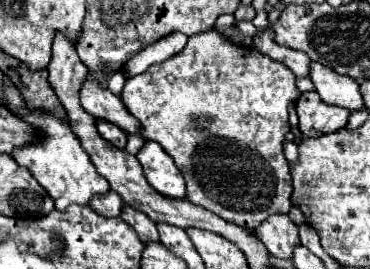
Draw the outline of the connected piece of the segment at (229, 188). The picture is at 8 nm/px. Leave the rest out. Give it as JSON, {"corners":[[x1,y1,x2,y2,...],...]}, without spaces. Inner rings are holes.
{"corners":[[205,31,199,35,191,35,185,49,173,57,169,57,163,63,151,65,145,73,135,75,135,77,127,77,125,87,121,91,121,101,125,103,127,111,141,123,139,135,143,135,145,139,157,141,167,155,173,157,173,161,177,163,177,167,181,169,185,181,187,181,187,199,191,203,197,203,209,211,213,211,215,215,223,217,229,223,235,223,239,227,245,229,255,229,259,227,259,223,263,223,263,219,267,219,267,215,273,213,289,213,291,209,291,191,293,191,293,183,291,183,291,173,289,173,289,163,283,155,283,143,285,143,285,135,291,131,289,125,289,107,299,99,301,91,297,87,297,77,293,75,293,71,289,71,283,63,277,63,275,59,269,59,267,55,261,55,249,47,241,47,233,41,229,41,227,37,223,37,217,31],[195,119,201,121,201,127,195,127]]}

